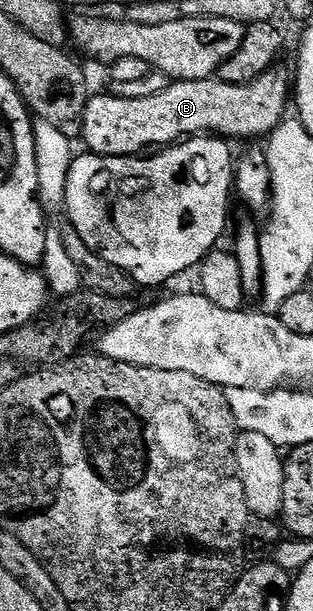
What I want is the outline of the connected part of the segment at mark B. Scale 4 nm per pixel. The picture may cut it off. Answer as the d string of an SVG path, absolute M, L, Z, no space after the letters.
M279 65L271 66L256 81L244 85L226 83L220 77L200 81L170 81L166 89L152 97L125 99L111 93L91 94L82 114L81 142L86 142L85 150L95 155L112 157L134 157L147 149L162 149L187 137L198 137L209 133L227 141L234 139L254 139L257 135L269 136L270 132L283 122L287 114L286 102L292 99L292 75Z

